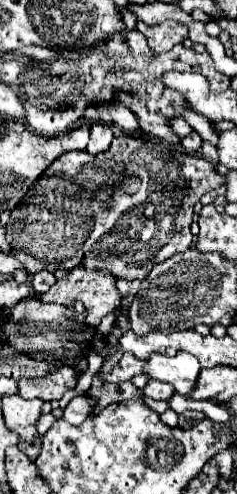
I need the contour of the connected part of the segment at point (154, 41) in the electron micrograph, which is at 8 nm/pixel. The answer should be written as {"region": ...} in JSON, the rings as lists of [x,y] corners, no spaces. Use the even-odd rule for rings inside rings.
{"region":[[[172,19],[158,23],[156,27],[148,27],[146,23],[138,23],[136,29],[146,37],[148,47],[156,49],[158,53],[164,53],[172,49],[176,43],[182,43],[188,37],[188,27],[182,23],[176,23]]]}

